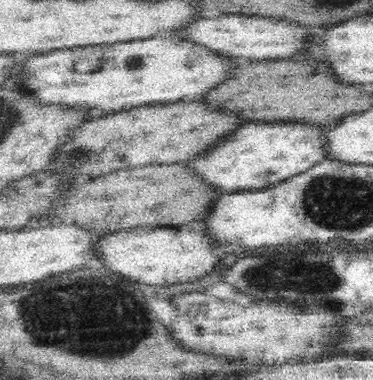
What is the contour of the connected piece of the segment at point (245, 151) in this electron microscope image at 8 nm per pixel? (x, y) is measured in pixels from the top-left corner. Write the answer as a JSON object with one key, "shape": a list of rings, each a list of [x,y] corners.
{"shape":[[[294,121],[250,122],[220,140],[214,149],[195,157],[188,164],[204,181],[222,194],[263,190],[292,176],[300,175],[328,159],[327,131],[316,123]]]}

